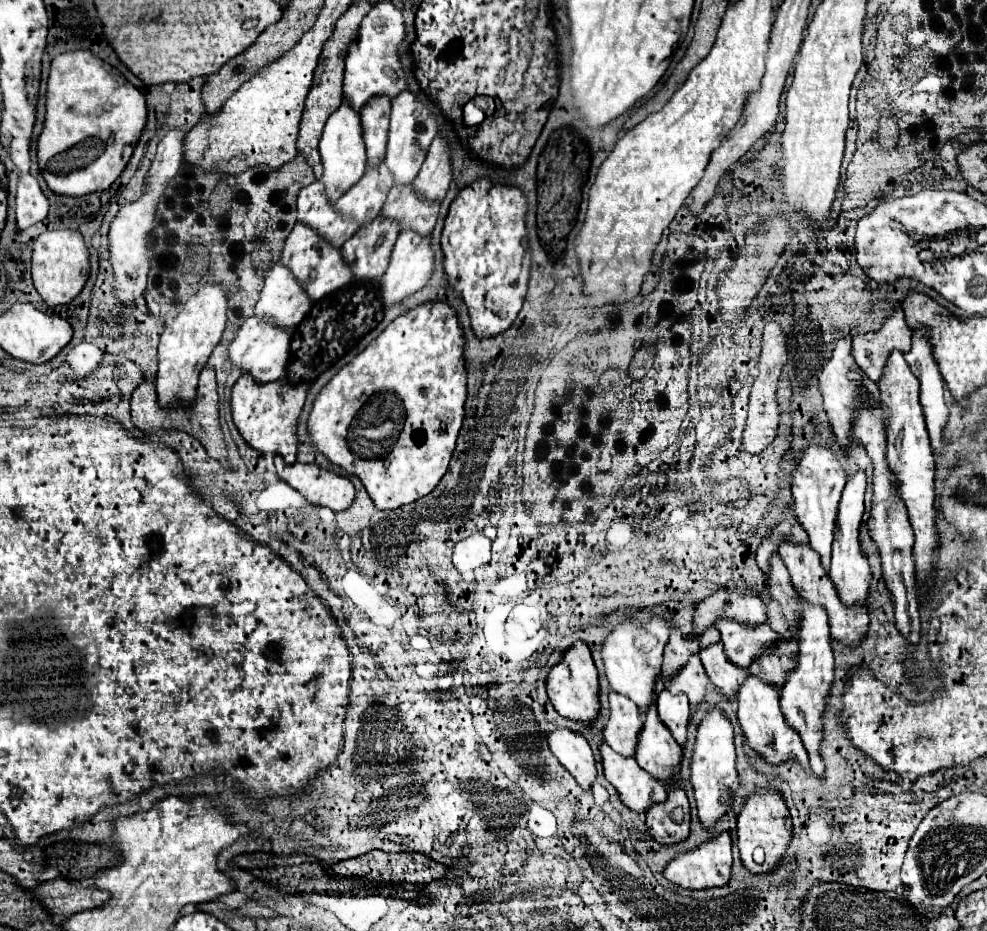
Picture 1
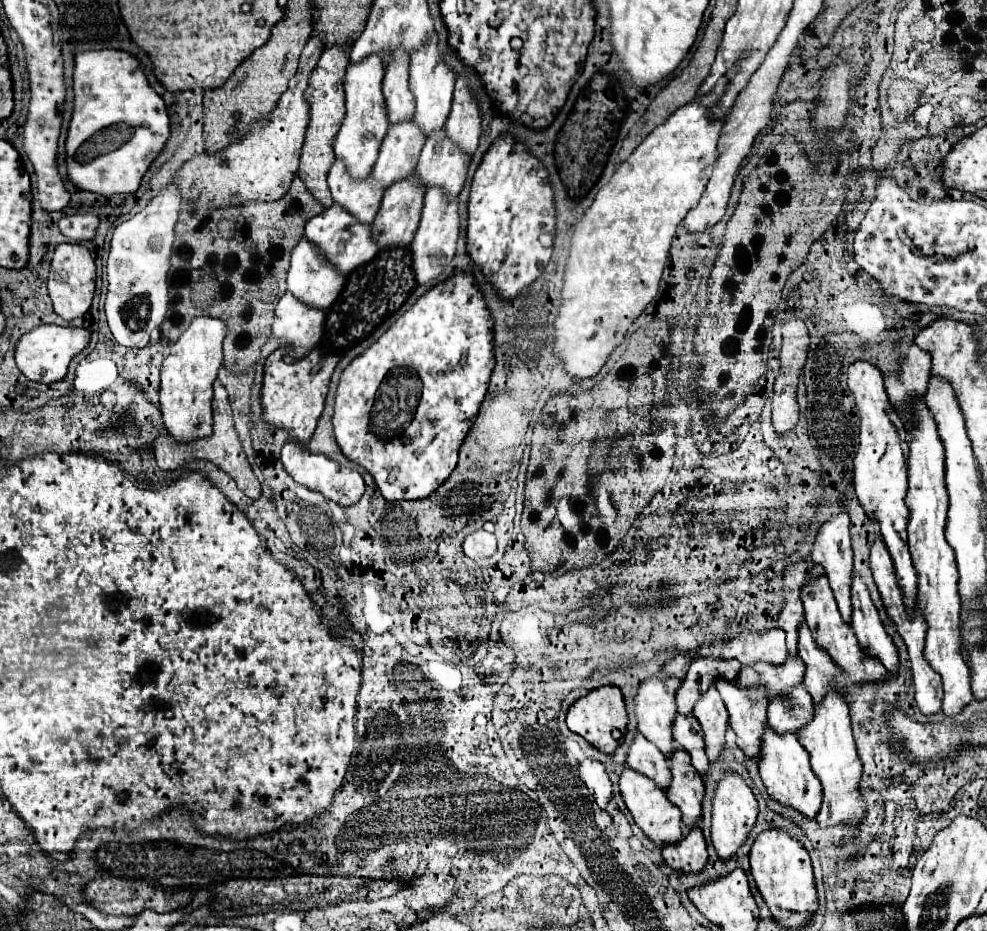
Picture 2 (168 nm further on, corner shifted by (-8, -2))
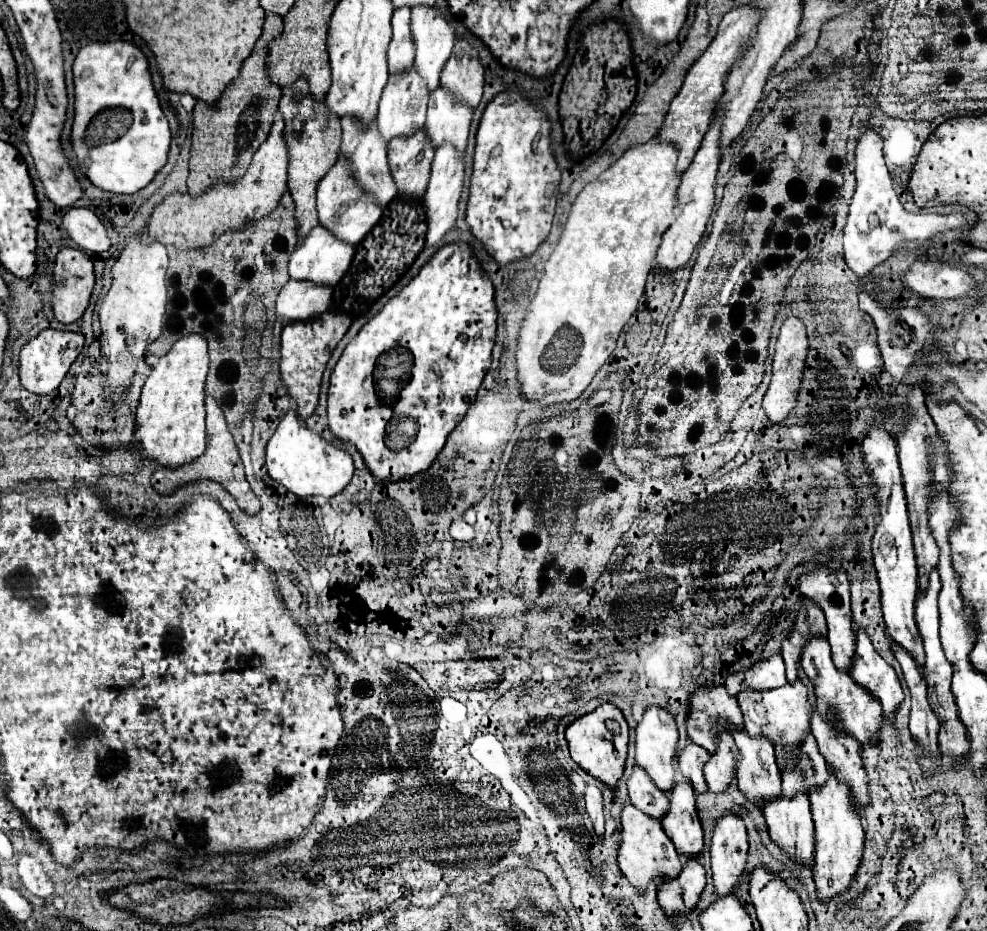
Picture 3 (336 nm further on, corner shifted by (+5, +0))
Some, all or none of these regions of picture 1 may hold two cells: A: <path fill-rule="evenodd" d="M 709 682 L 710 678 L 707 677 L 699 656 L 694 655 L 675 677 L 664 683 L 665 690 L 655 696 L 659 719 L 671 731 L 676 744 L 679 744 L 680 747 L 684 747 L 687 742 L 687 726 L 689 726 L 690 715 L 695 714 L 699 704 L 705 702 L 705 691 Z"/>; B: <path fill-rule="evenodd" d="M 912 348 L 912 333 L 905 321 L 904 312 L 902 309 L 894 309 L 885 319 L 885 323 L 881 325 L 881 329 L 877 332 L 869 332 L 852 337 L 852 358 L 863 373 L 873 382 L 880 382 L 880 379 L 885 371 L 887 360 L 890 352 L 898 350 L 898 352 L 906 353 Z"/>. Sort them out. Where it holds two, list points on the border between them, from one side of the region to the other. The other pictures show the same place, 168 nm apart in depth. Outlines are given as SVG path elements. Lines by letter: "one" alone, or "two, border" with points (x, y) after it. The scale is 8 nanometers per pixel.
A: two, border (665, 690), (683, 693), (689, 701), (690, 714)
B: one

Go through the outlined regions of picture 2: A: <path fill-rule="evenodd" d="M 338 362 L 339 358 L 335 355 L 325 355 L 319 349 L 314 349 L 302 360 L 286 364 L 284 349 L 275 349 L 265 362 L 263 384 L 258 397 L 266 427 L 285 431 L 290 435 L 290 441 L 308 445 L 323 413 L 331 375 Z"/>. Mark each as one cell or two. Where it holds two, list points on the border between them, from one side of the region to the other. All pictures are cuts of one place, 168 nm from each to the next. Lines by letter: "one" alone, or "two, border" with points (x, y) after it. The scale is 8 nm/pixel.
A: one

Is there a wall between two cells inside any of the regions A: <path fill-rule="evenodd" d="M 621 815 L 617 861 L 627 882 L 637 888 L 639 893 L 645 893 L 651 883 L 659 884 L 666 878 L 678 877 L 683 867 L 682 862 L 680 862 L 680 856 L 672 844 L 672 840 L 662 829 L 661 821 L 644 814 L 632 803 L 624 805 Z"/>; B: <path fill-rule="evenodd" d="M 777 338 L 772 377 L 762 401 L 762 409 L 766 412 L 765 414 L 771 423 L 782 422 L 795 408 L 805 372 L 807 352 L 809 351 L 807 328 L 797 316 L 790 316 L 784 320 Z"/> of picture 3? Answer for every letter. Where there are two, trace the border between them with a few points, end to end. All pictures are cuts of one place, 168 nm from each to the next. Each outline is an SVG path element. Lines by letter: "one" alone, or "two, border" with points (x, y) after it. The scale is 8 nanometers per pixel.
A: one
B: one

